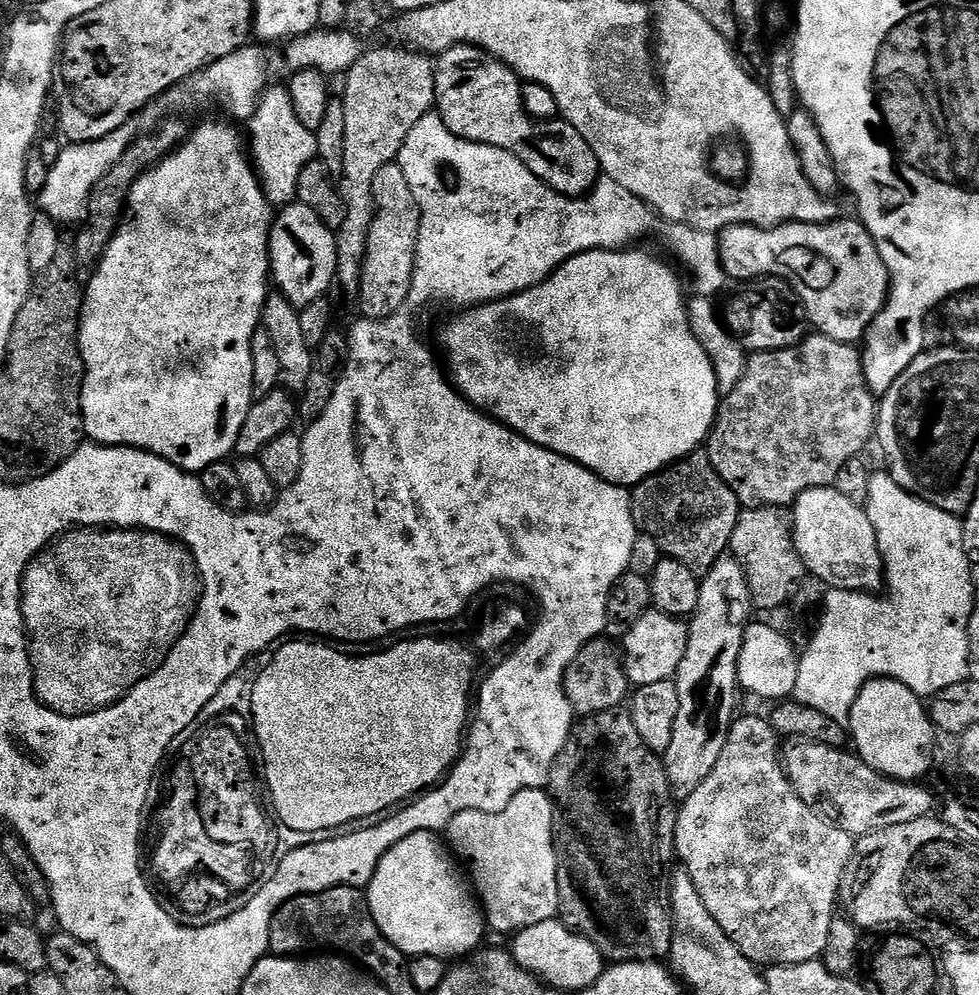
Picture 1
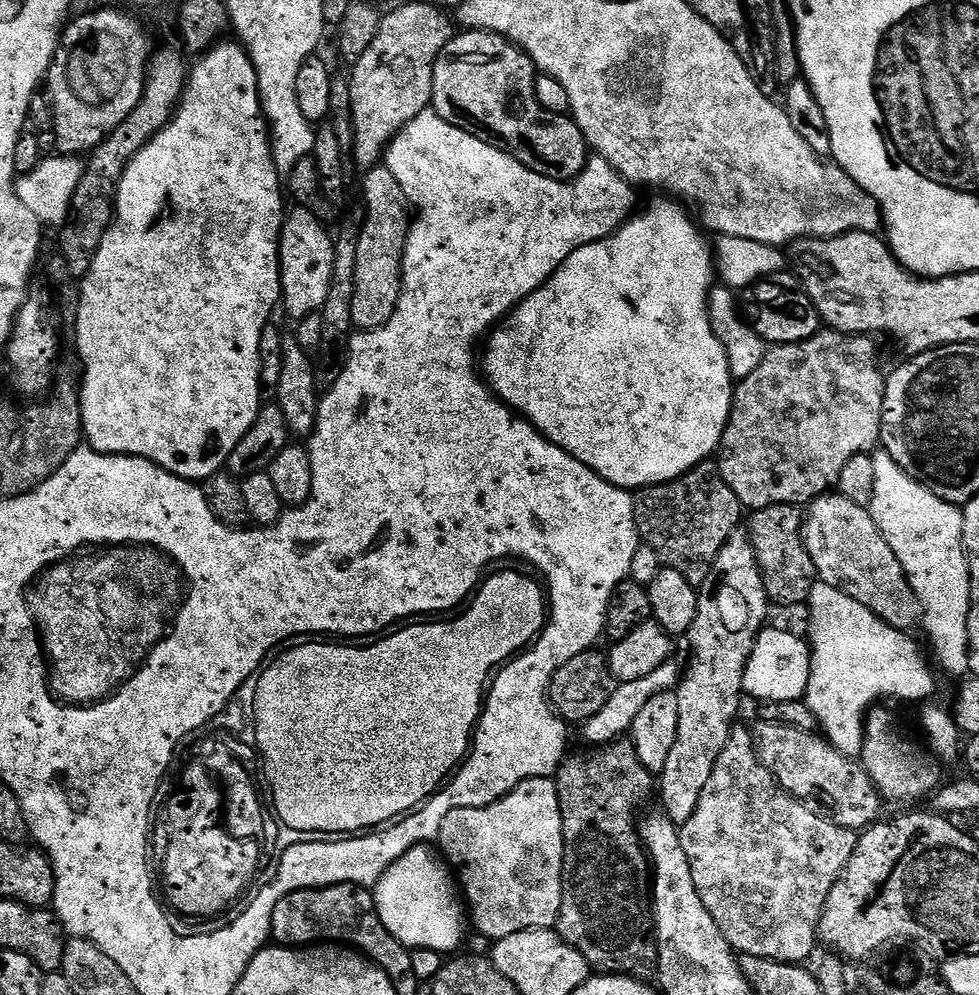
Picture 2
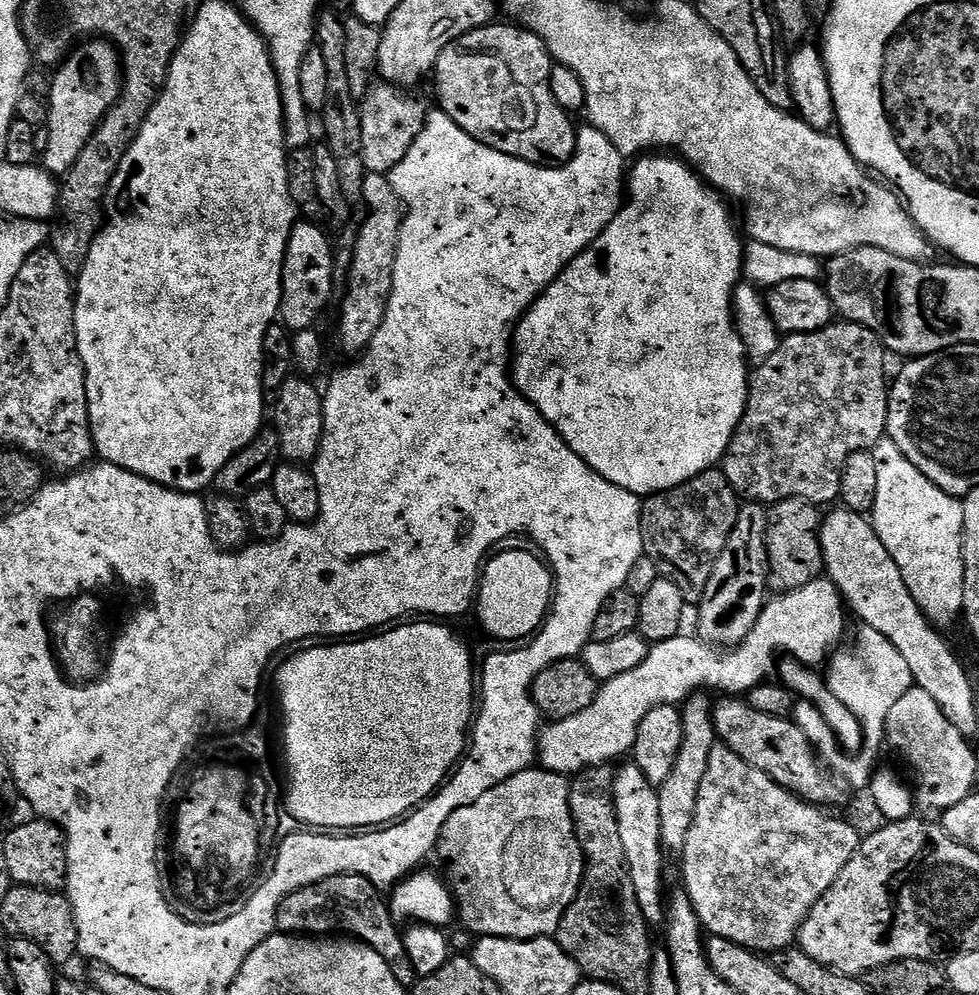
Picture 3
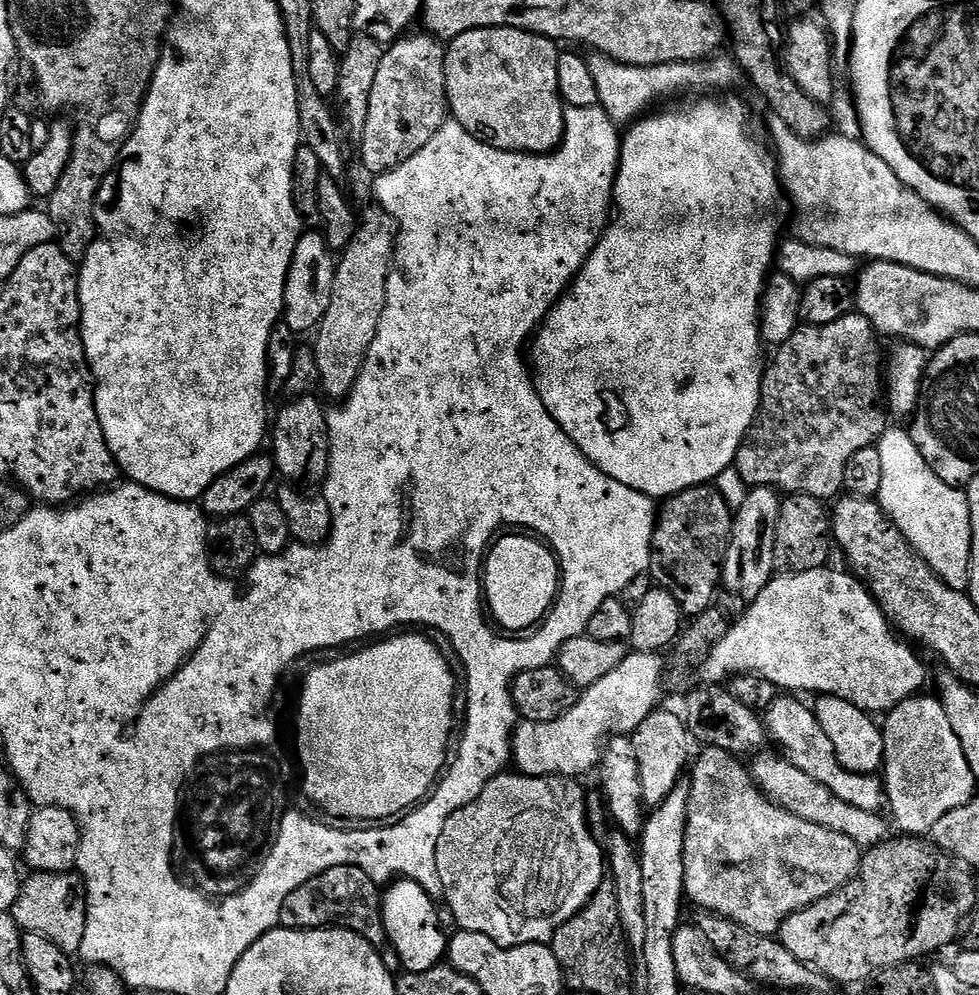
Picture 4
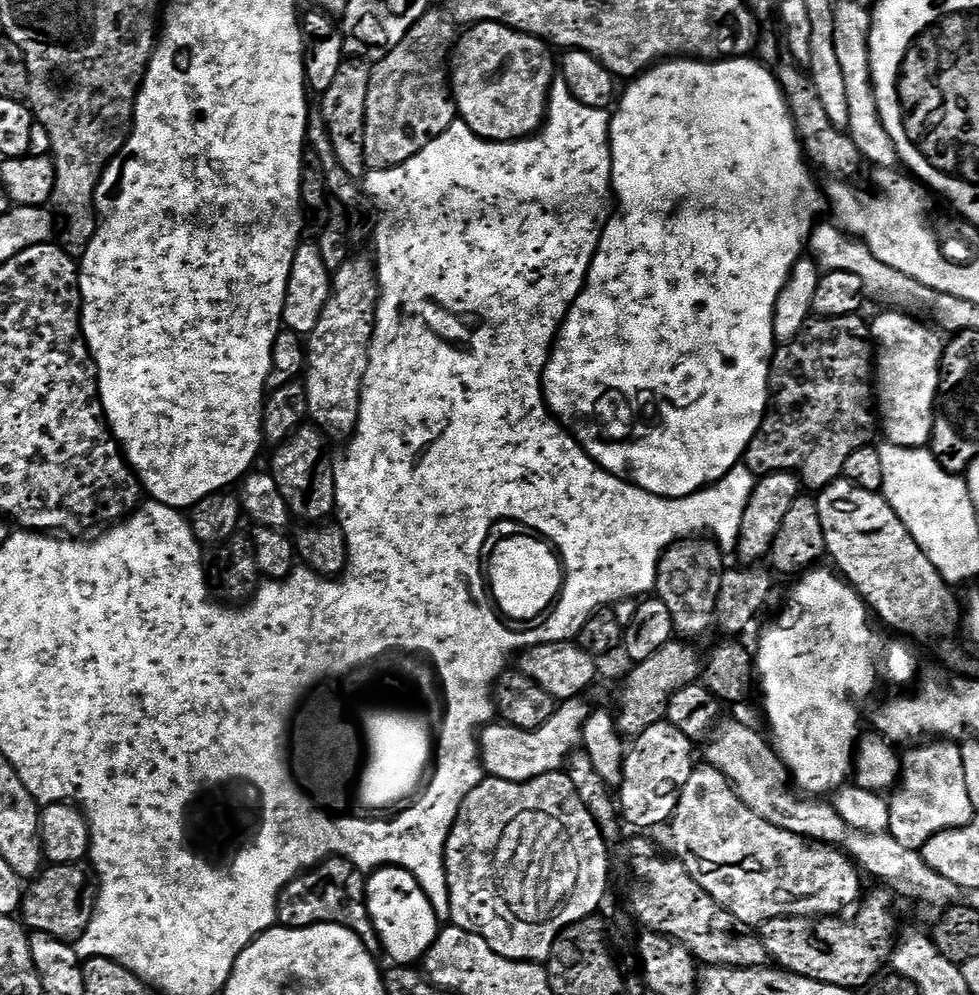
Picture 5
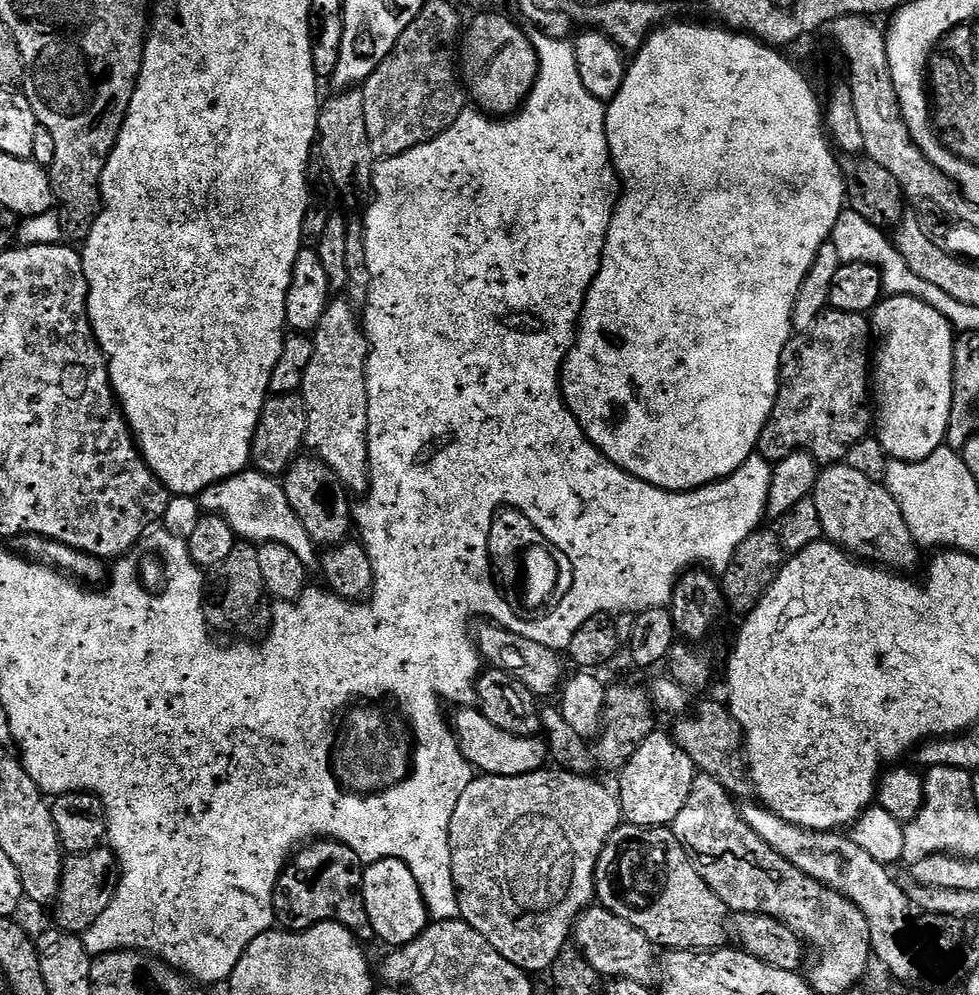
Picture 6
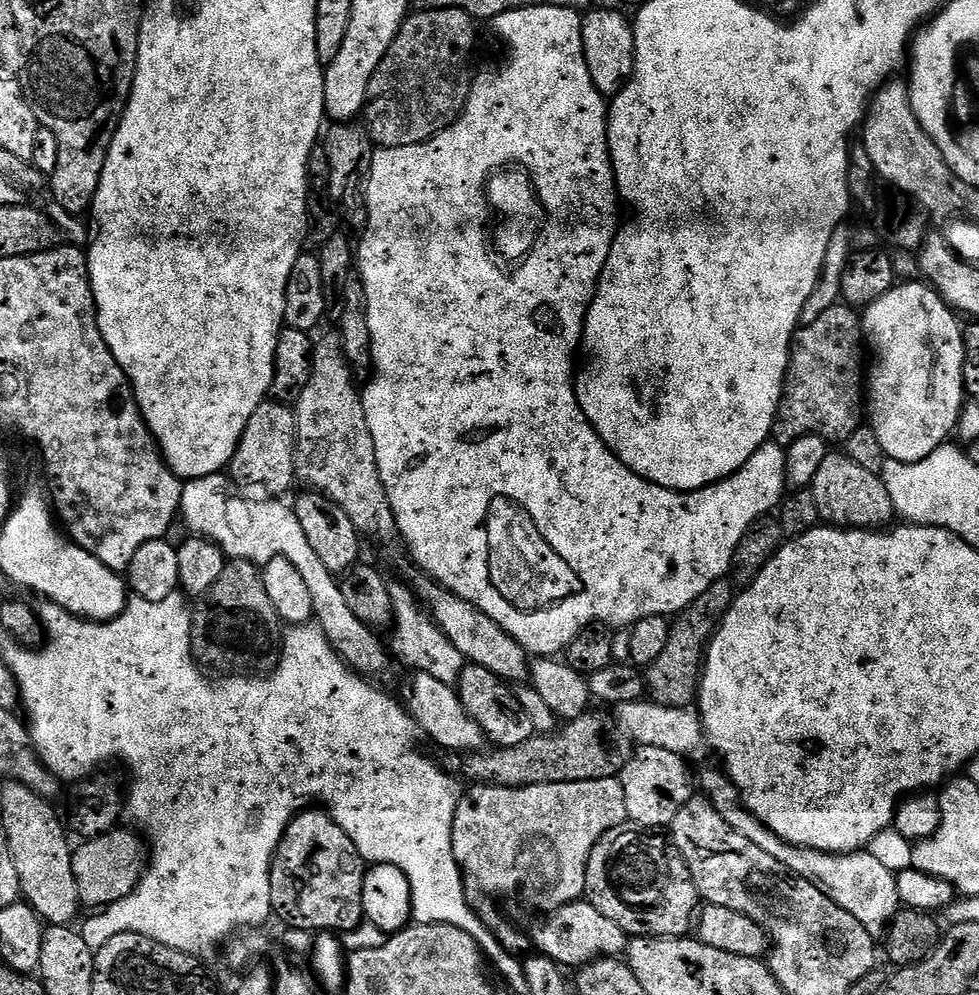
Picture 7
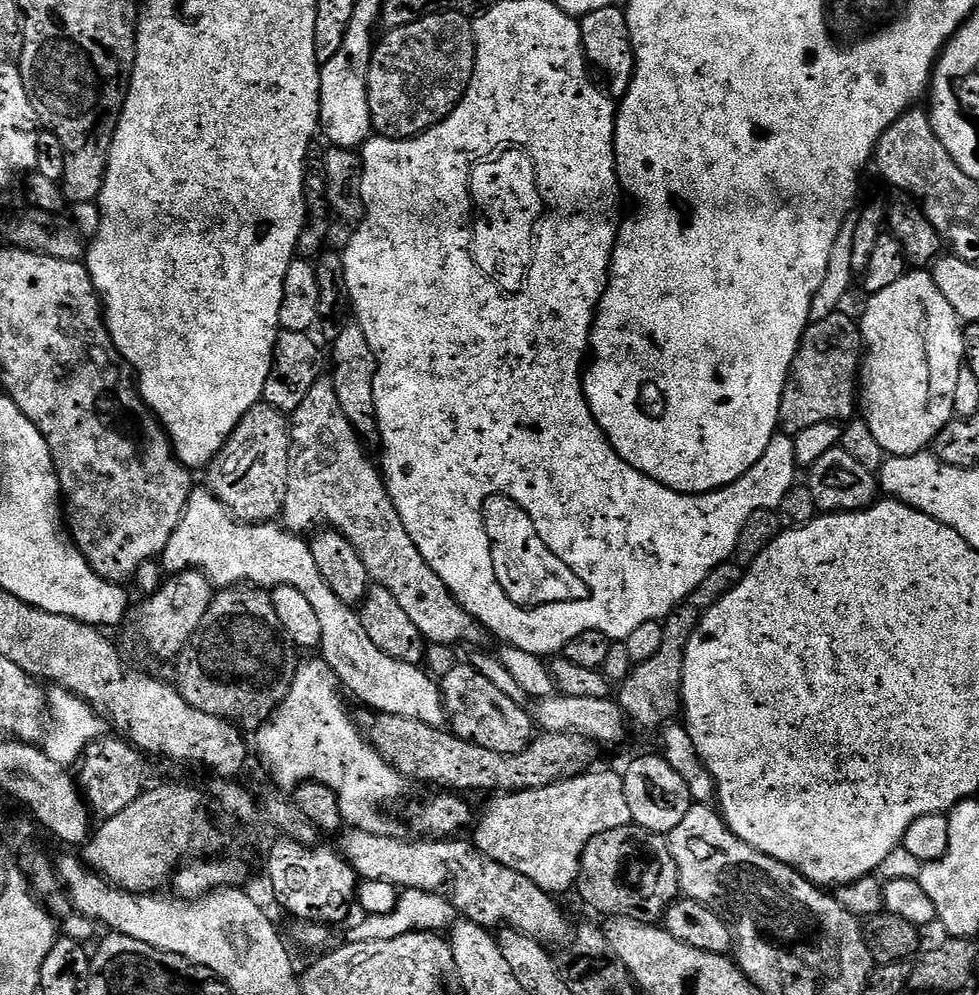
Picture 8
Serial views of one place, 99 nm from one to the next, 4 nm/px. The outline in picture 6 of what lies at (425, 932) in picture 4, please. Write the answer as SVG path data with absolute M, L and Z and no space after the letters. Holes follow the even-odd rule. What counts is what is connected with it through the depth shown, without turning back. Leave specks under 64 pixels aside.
M373 860L363 869L364 909L368 915L367 927L389 949L405 948L430 923L424 895L420 892L414 874L400 860Z

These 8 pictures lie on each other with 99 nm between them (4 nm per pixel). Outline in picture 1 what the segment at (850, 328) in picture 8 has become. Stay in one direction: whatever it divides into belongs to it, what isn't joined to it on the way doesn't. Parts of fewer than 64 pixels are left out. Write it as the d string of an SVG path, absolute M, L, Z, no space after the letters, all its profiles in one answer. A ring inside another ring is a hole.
M808 334L793 348L783 348L773 352L753 352L749 355L748 365L742 374L742 382L738 382L738 386L734 386L734 390L730 390L730 394L721 399L720 409L716 411L716 421L712 423L712 432L706 441L706 451L714 470L718 470L722 482L726 482L730 490L734 490L744 508L788 508L795 504L796 499L806 490L833 487L838 473L842 471L842 465L850 462L850 458L860 456L863 448L868 443L870 445L873 443L878 400L868 388L868 383L864 381L860 354L861 349L857 345L834 342L834 338L826 338L819 334Z

